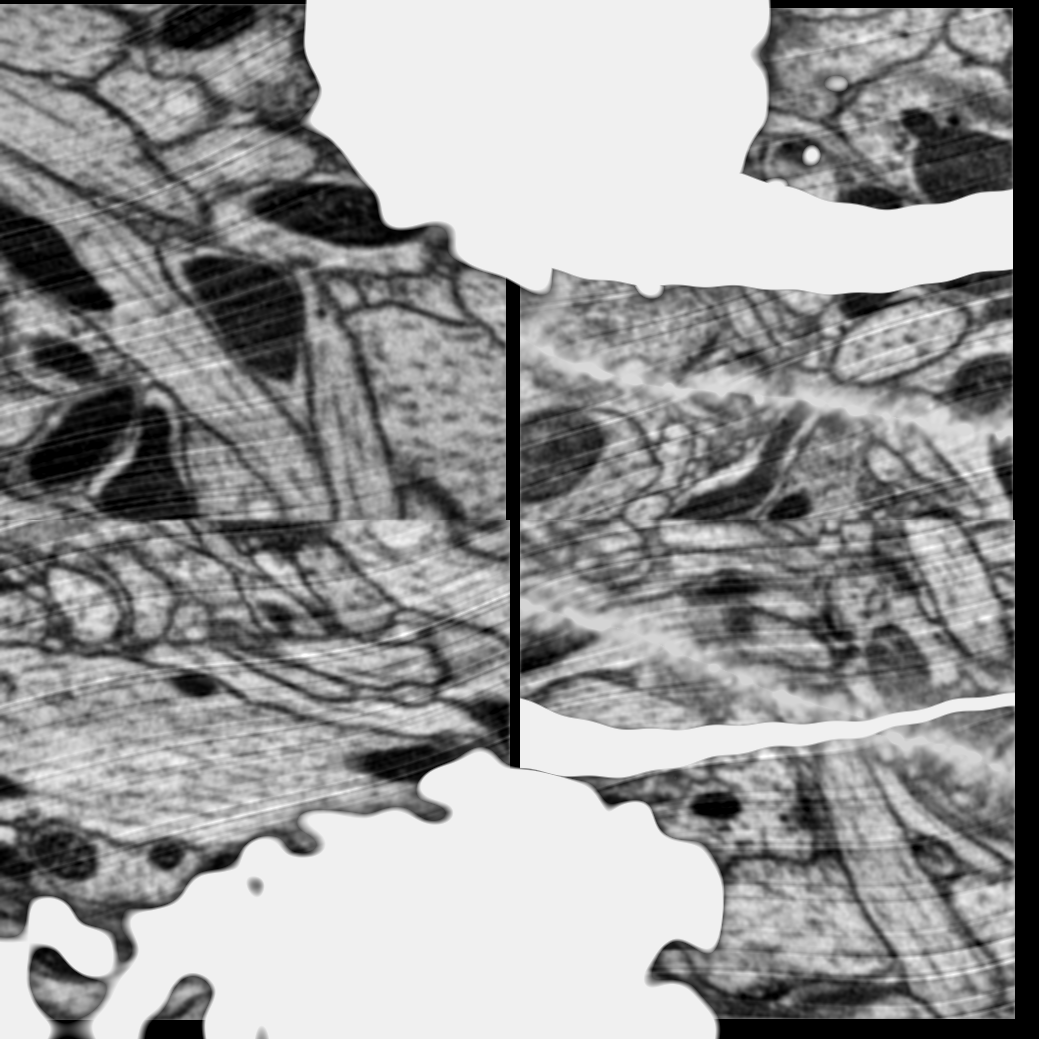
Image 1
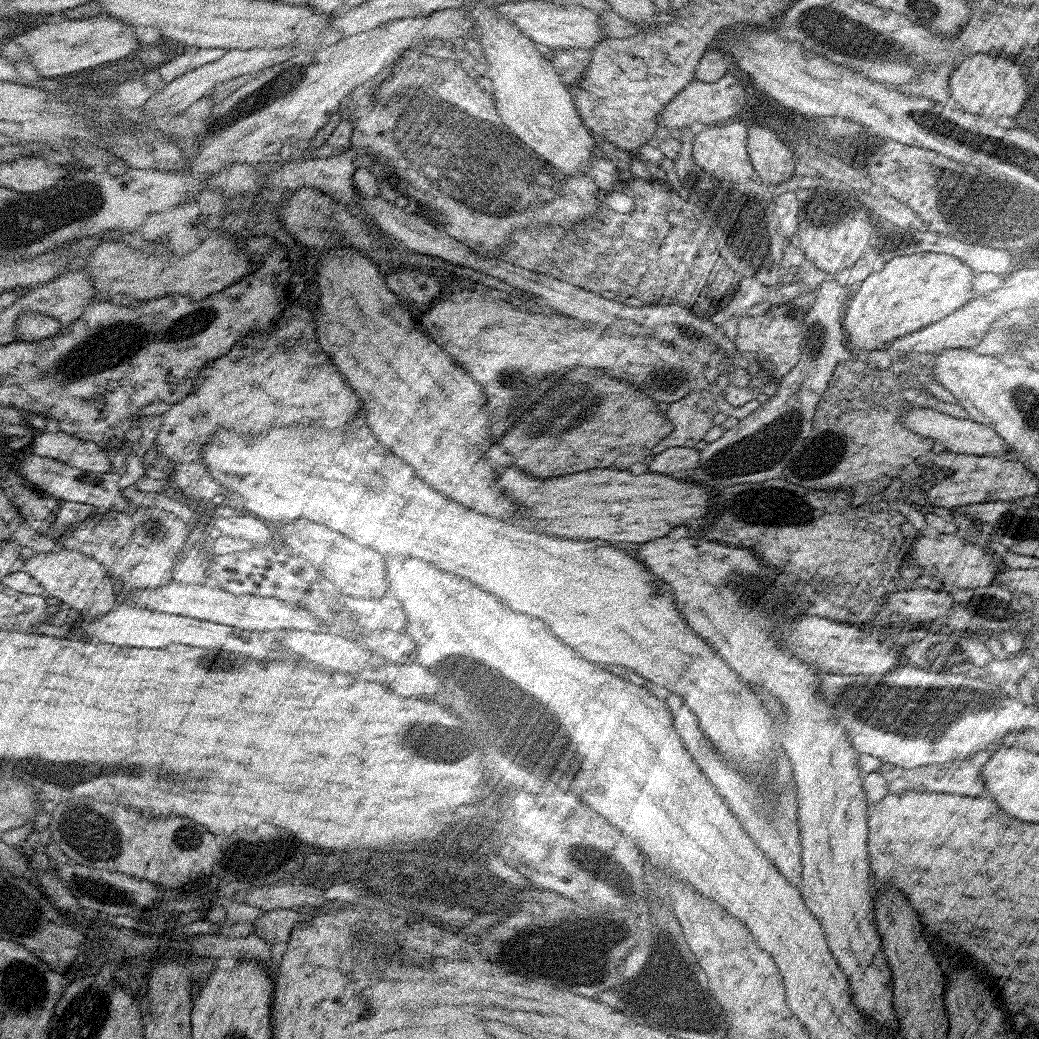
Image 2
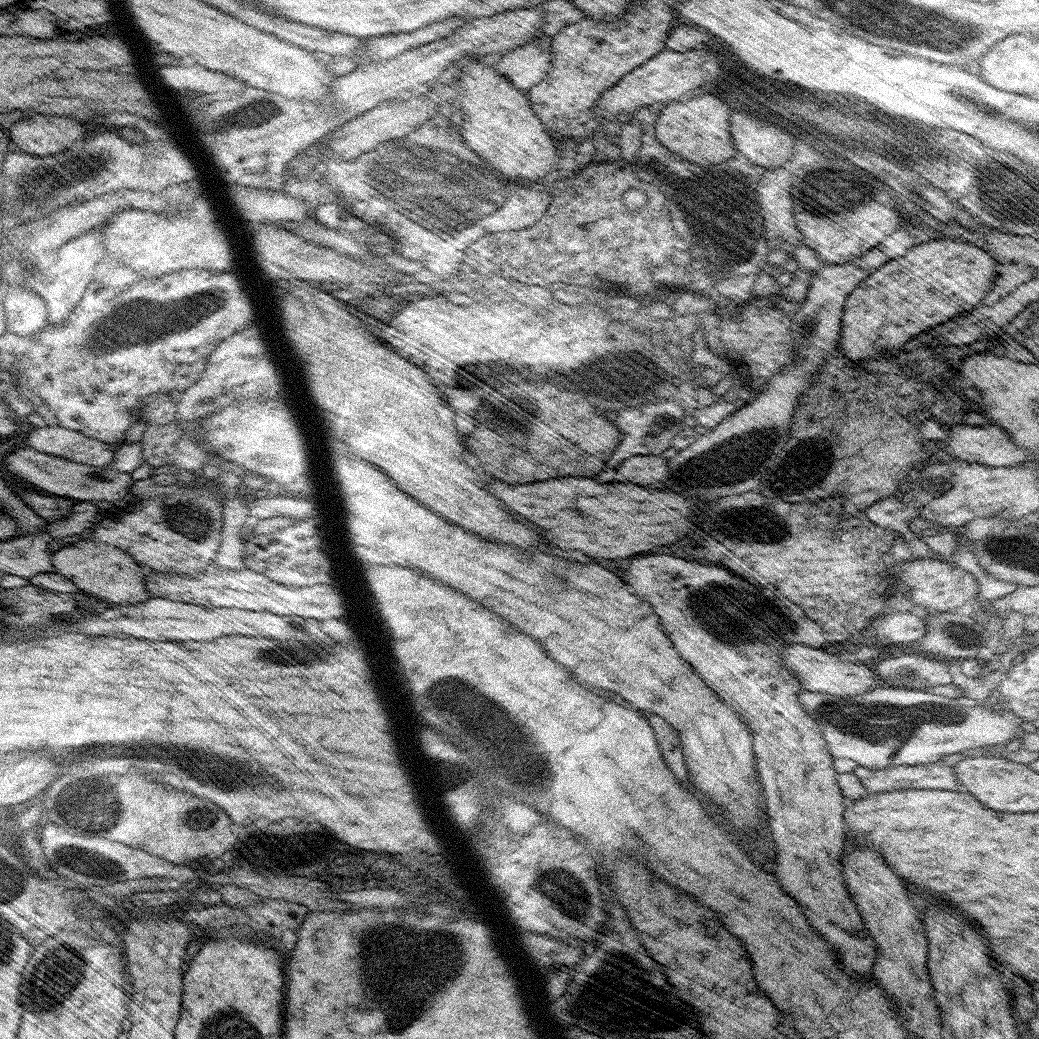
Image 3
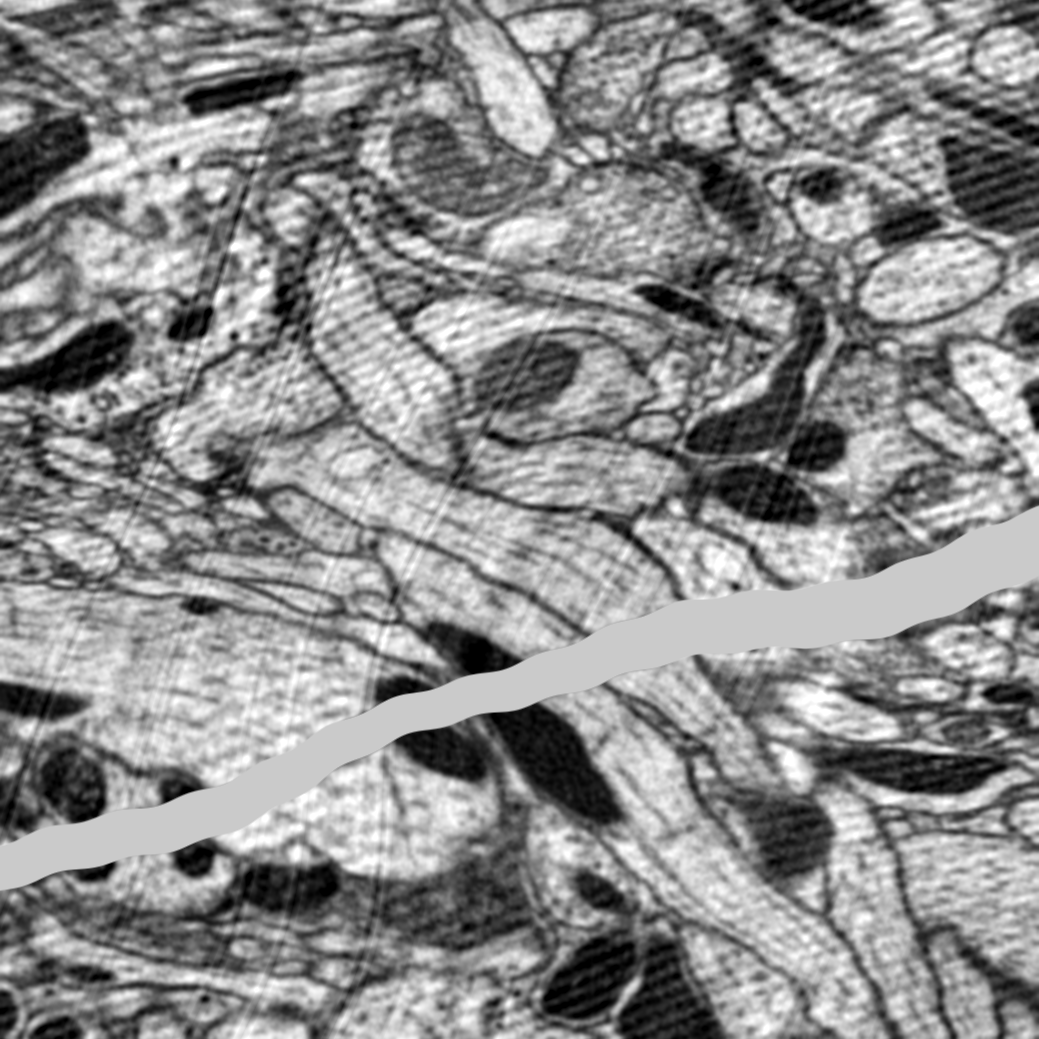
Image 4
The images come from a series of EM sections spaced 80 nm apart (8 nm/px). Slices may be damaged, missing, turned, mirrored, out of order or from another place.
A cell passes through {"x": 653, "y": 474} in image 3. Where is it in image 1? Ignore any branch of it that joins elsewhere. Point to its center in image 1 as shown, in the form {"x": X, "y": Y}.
{"x": 646, "y": 510}

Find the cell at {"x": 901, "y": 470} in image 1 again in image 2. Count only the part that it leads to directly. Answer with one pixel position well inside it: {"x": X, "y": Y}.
{"x": 960, "y": 436}

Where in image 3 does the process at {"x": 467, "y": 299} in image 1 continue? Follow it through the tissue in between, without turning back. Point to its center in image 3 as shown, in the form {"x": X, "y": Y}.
{"x": 1009, "y": 787}

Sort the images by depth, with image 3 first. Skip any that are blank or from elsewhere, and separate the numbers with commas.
3, 2, 4, 1

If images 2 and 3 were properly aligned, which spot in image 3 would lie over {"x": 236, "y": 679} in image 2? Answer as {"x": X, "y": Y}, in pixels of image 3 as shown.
{"x": 293, "y": 673}

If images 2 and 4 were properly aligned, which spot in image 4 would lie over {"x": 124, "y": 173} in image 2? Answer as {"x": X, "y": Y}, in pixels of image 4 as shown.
{"x": 104, "y": 119}

